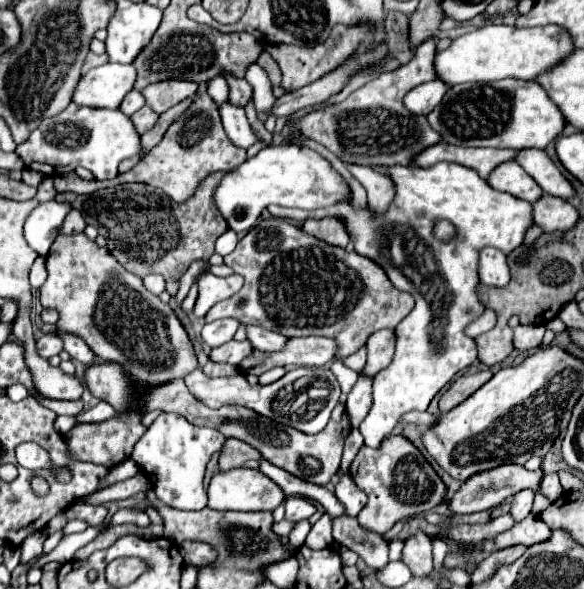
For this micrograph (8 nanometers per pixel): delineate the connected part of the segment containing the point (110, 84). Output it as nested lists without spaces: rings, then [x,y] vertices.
[[[105,64],[99,68],[89,70],[77,84],[73,92],[73,102],[81,106],[91,106],[91,108],[119,108],[123,98],[133,90],[137,78],[137,70],[129,64]]]

